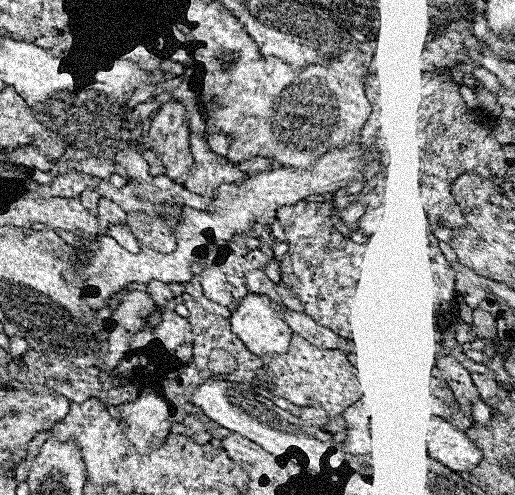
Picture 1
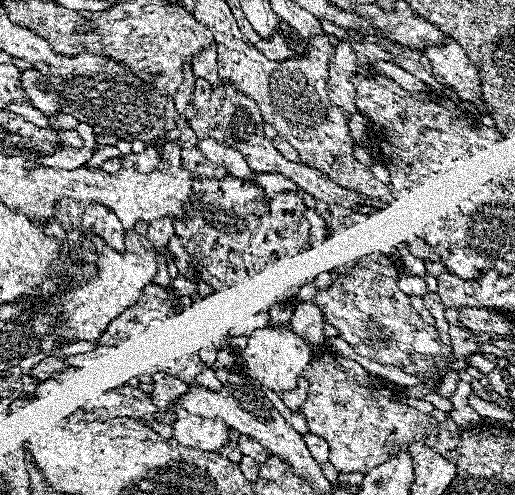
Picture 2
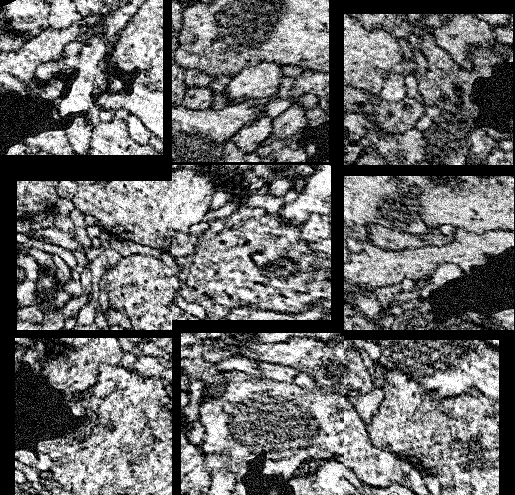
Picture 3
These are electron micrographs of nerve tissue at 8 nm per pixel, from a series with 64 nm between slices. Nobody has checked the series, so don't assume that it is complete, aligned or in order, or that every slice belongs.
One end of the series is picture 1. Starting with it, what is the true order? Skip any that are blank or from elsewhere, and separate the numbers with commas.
1, 3, 2

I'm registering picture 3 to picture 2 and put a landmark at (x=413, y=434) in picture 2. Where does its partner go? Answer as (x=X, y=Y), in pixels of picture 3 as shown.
(x=94, y=190)

